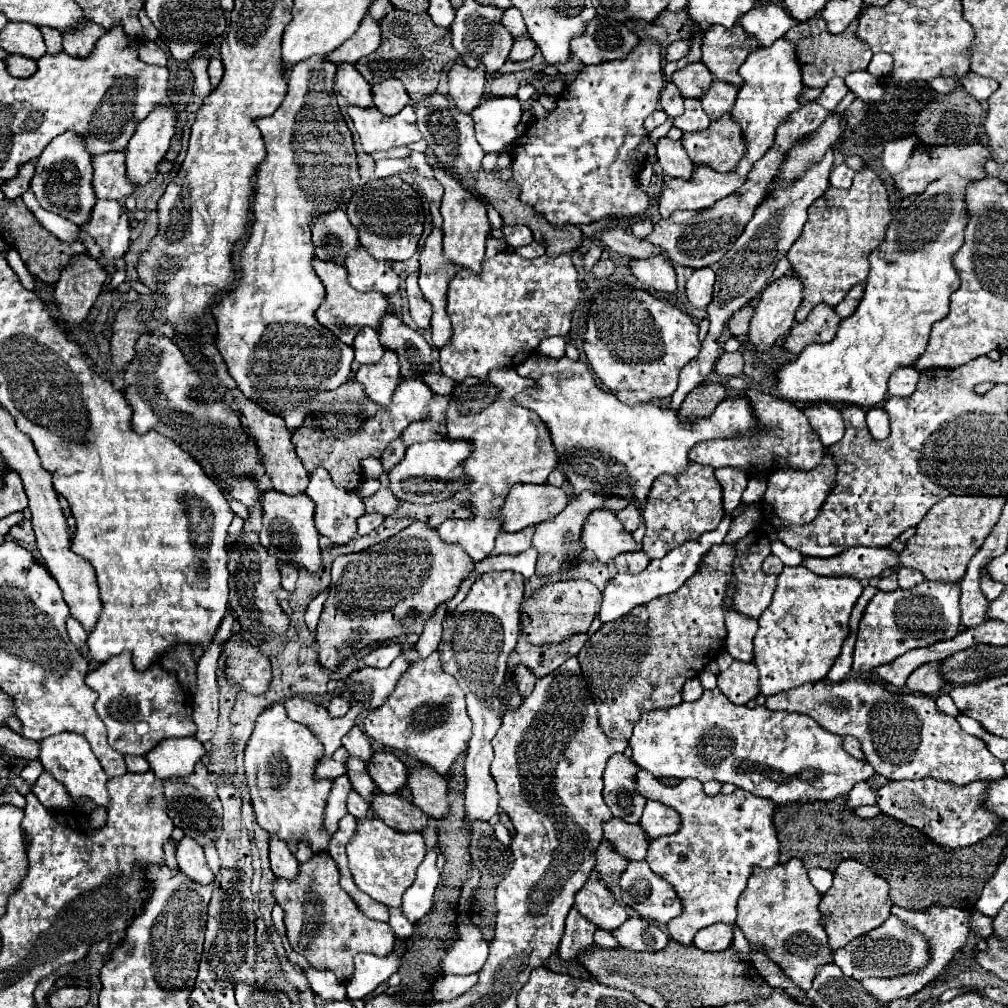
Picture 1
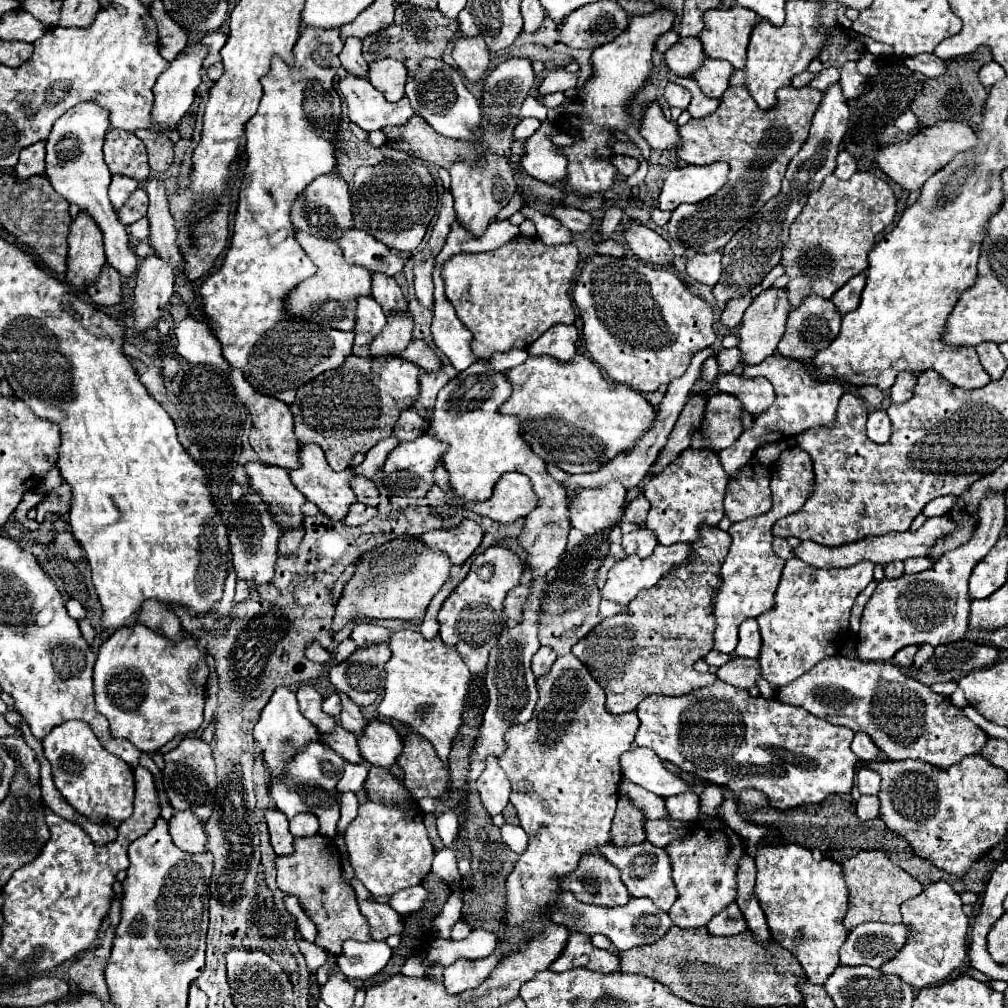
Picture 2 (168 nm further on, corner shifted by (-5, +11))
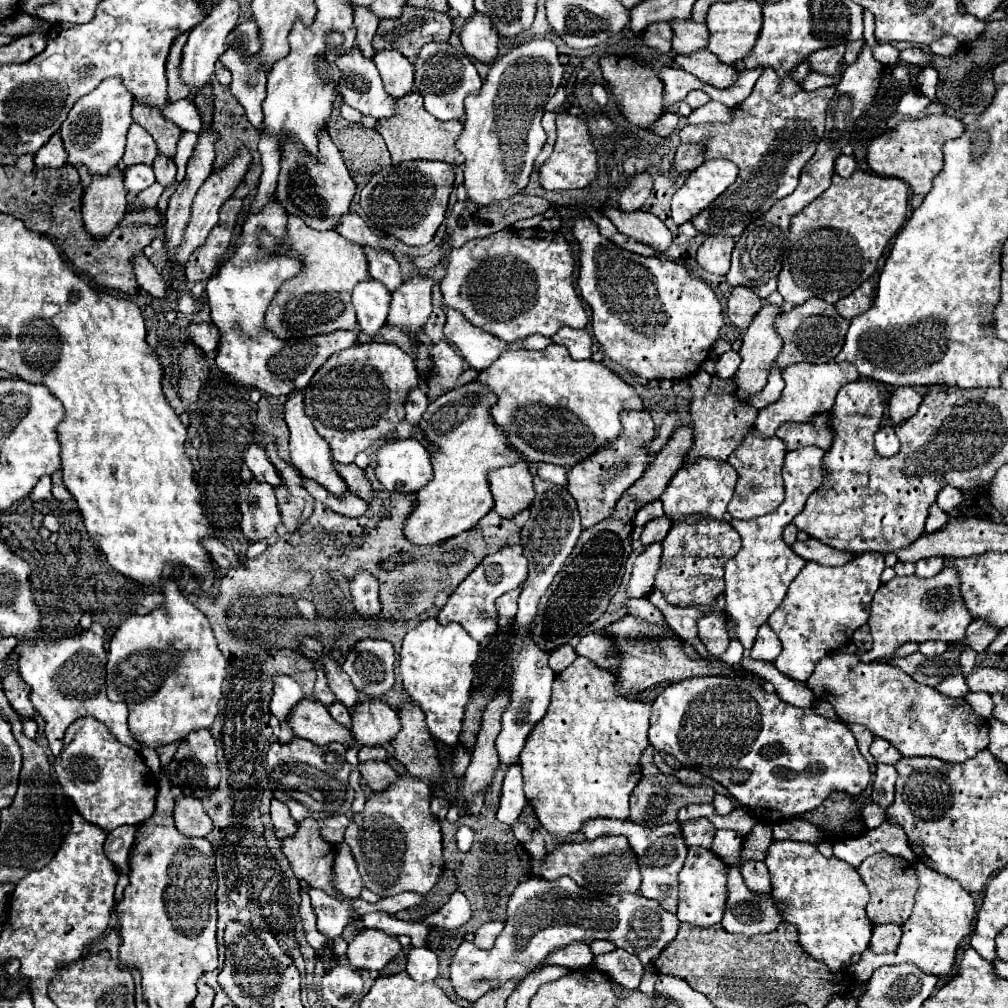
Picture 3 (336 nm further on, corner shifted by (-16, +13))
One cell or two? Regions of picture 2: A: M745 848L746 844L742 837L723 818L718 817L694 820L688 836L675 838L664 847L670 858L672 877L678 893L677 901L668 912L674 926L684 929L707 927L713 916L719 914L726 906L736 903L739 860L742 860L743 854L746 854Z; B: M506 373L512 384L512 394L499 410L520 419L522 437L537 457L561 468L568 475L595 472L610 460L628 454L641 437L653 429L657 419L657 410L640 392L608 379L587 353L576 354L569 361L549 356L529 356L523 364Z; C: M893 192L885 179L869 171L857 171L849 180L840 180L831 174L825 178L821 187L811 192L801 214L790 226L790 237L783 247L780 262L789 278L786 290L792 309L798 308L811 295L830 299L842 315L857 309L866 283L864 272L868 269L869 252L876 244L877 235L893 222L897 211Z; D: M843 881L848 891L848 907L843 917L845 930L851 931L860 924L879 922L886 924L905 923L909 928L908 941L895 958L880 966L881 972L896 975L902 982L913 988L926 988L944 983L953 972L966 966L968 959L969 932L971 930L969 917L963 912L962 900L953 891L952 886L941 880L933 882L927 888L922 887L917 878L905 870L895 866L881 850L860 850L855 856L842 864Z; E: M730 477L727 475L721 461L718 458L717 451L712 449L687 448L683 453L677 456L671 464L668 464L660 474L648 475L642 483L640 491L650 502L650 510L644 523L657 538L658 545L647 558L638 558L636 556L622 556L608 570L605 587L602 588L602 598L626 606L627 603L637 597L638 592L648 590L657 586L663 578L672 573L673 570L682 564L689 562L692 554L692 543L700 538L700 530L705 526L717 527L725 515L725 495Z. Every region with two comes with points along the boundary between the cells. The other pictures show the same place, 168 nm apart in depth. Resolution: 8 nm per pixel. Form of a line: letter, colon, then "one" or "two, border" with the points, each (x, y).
A: one
B: one
C: two, border (863, 273), (853, 275), (829, 298)
D: two, border (924, 888), (917, 895), (907, 899), (899, 907), (902, 922)
E: two, border (691, 543), (676, 541), (669, 545), (658, 544)

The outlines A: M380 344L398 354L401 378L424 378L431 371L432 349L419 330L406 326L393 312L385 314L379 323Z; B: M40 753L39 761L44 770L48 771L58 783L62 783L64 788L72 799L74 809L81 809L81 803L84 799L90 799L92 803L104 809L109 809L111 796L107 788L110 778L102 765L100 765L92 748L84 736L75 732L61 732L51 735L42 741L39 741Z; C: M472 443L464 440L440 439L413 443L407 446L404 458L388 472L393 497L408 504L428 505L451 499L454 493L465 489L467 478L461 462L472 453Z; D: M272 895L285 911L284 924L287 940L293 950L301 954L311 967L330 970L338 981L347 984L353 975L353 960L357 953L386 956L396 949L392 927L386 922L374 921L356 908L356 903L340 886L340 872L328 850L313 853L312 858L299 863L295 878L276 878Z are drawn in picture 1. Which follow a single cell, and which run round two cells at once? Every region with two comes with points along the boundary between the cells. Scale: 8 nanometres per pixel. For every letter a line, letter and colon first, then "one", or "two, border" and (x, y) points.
A: one
B: one
C: one
D: one

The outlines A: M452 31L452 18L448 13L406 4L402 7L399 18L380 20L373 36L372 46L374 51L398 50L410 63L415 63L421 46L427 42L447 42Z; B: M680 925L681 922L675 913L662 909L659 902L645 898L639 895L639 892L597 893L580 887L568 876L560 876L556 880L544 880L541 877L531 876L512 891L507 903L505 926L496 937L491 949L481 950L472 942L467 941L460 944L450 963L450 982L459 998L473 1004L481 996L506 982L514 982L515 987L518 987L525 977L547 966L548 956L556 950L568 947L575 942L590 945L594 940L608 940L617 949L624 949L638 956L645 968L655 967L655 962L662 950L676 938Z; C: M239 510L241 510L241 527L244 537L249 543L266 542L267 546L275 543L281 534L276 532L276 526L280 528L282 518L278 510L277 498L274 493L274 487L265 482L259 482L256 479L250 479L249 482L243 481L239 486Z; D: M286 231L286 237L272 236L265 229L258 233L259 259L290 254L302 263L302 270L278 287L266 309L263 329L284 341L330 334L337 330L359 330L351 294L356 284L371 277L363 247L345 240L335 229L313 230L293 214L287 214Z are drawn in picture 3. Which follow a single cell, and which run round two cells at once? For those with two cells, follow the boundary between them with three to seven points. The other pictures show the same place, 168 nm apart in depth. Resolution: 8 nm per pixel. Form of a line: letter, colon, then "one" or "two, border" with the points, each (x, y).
A: one
B: one
C: one
D: one

